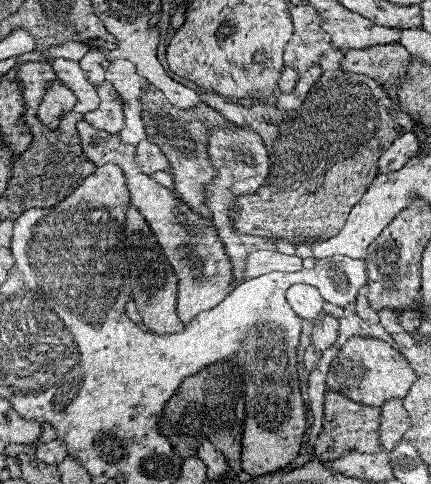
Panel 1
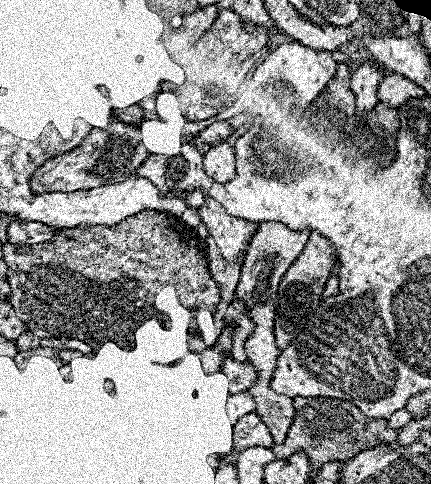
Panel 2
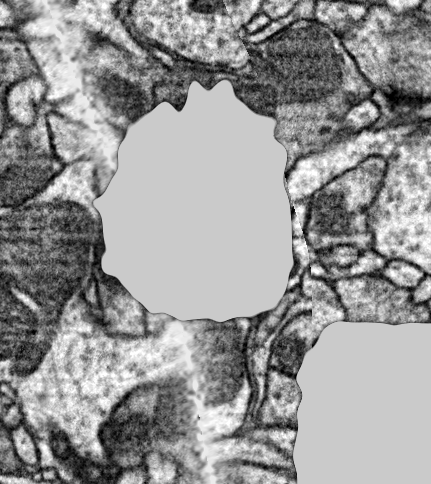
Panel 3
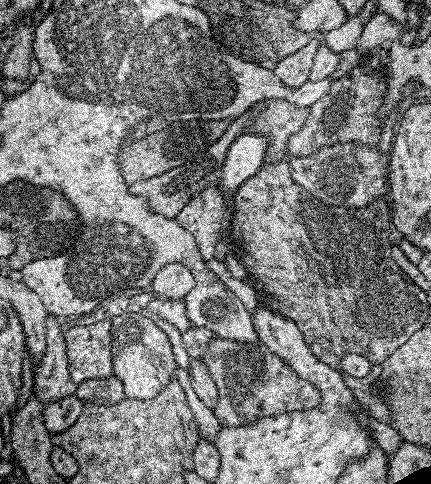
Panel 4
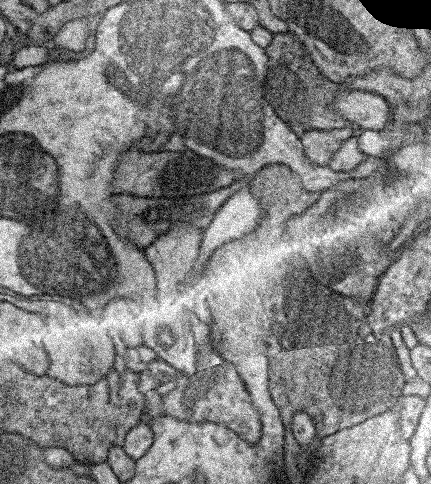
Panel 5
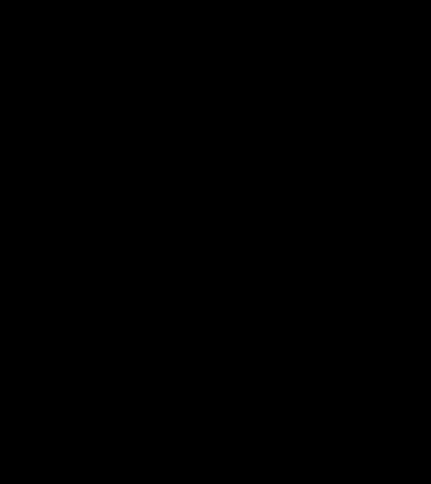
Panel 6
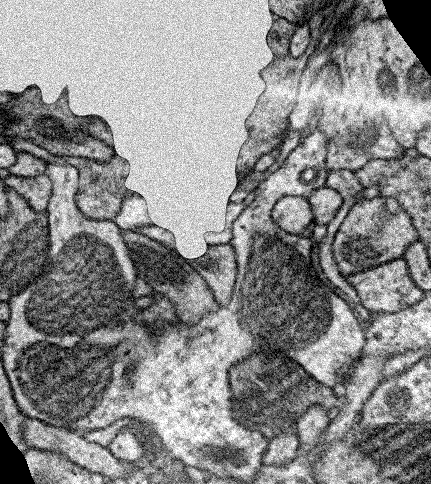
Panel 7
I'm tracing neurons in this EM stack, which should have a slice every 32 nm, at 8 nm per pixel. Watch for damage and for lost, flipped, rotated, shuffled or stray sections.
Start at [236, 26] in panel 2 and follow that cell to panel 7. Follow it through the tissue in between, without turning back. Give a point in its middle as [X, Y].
[387, 288]

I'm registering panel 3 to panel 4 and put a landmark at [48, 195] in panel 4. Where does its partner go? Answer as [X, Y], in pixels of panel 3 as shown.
[126, 410]

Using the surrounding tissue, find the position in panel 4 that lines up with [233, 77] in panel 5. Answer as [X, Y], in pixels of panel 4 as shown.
[178, 43]

